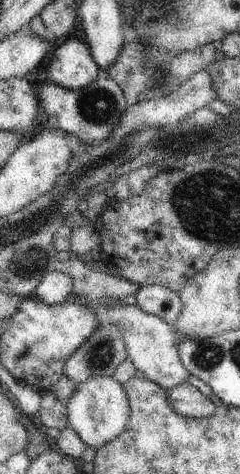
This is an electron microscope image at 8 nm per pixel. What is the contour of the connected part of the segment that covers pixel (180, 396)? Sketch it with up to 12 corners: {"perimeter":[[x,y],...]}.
{"perimeter":[[190,383],[166,391],[183,417],[205,419],[217,407]]}

